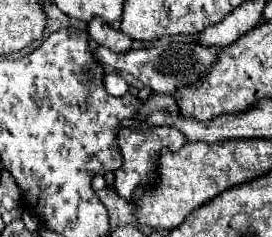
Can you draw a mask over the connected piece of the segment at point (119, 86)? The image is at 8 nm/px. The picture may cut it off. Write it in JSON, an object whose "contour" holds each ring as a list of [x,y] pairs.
{"contour":[[[105,74],[103,76],[103,86],[111,96],[123,96],[129,90],[129,84],[119,74]]]}

